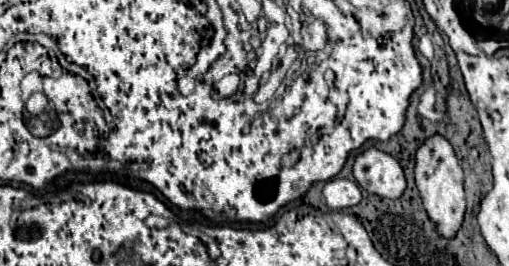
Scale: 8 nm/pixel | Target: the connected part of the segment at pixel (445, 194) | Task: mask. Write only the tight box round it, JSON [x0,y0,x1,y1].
[416,135,466,239]

